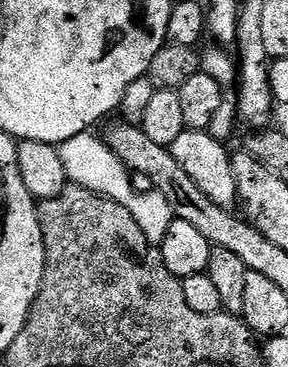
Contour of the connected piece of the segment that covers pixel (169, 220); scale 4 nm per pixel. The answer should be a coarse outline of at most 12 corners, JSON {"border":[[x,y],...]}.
{"border":[[104,137],[60,143],[70,183],[123,204],[159,244],[173,205],[133,187],[131,171]]}

